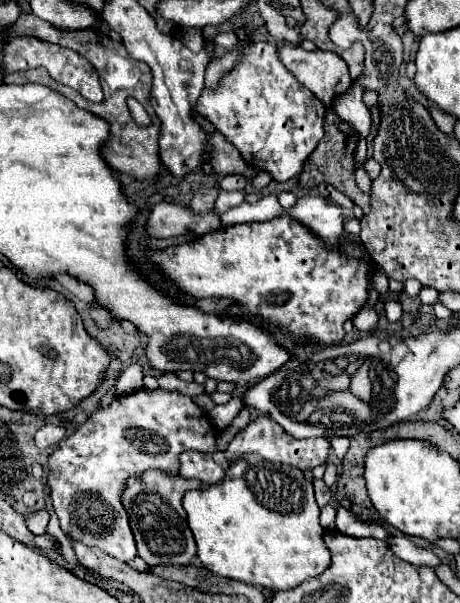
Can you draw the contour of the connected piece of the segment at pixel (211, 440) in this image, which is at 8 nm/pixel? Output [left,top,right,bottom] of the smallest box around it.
[49,390,217,562]

